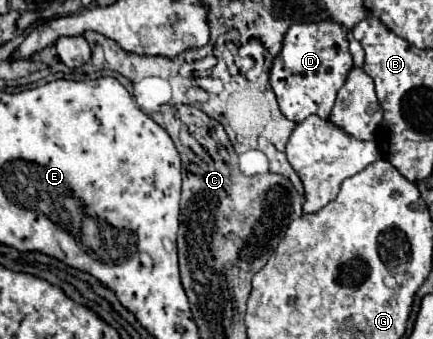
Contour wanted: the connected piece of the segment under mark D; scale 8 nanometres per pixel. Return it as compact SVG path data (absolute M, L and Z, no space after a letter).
M332 21L292 25L286 33L284 47L274 59L270 71L270 85L276 93L280 111L296 123L304 121L310 115L328 119L336 101L336 93L346 83L346 77L352 67L354 65L352 55L348 51L348 39L340 25Z

